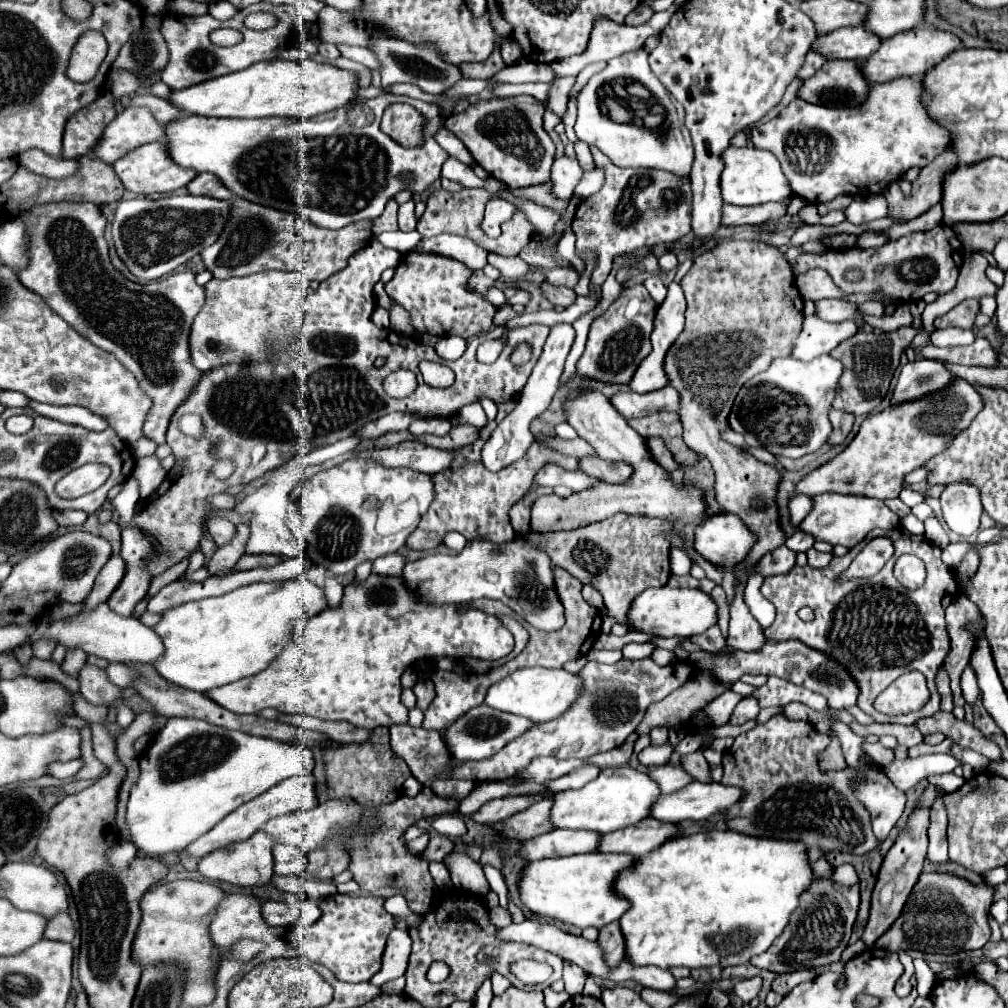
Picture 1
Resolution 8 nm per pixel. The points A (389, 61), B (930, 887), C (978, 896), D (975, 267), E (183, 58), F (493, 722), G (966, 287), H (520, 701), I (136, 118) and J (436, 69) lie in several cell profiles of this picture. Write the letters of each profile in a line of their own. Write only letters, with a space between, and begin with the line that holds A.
A J
B C
D G
E
F
H
I

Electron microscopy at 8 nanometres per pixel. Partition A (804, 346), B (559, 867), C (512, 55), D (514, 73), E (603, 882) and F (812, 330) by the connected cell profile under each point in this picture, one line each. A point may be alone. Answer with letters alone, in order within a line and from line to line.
A F
B E
C
D

